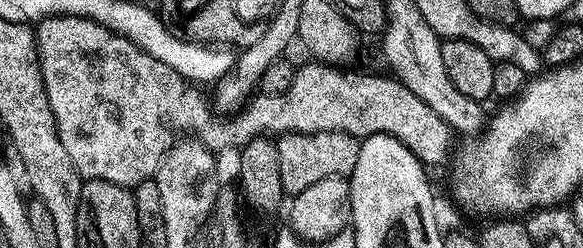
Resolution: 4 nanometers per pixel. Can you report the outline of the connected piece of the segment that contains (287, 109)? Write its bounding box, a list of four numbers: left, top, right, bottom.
[225,61,452,166]

